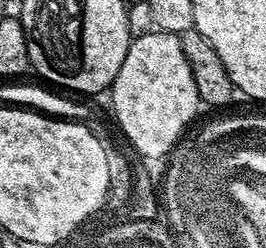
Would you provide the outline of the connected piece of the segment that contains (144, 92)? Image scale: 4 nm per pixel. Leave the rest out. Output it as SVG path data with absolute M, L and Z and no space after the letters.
M153 32L133 38L126 60L122 60L122 68L118 68L118 76L112 81L111 94L112 110L121 132L140 153L137 155L148 160L158 160L161 156L159 149L167 149L168 142L174 139L178 122L195 119L192 117L196 109L202 106L198 88L194 88L190 64L186 64L182 44L175 34Z

